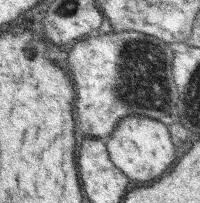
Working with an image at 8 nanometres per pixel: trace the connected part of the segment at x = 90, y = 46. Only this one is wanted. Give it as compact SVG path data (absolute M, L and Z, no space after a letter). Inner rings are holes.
M134 31L118 32L106 34L104 36L85 37L74 41L72 49L68 51L66 58L66 72L71 81L74 82L74 114L77 114L78 132L85 134L86 138L104 140L112 134L113 130L120 122L121 118L128 118L132 108L124 102L124 99L116 92L118 88L117 80L119 75L118 63L120 55L126 42L132 40L142 40L144 34Z

